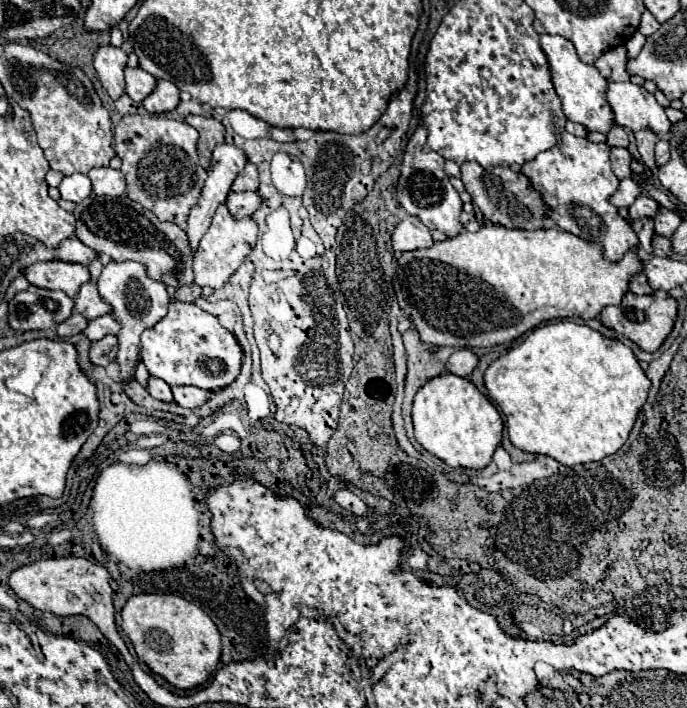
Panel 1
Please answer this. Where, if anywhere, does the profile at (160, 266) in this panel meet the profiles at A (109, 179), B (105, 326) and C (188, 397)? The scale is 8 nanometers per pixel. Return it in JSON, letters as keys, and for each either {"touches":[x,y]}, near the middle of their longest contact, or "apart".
{"A":{"touches":[107,195]},"B":"apart","C":"apart"}

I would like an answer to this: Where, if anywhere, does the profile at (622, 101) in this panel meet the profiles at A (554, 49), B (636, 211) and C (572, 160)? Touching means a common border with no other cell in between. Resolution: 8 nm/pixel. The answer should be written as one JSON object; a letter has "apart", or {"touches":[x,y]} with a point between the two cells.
{"A":{"touches":[609,103]},"B":"apart","C":"apart"}

